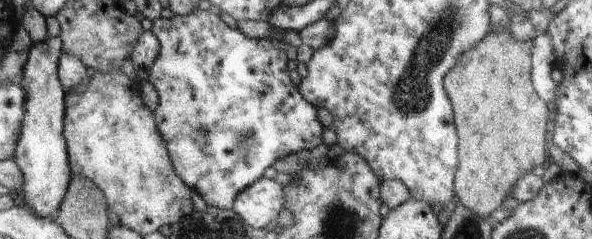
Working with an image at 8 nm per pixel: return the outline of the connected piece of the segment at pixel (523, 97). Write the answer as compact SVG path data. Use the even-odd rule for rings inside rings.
M491 26L490 32L480 40L474 48L464 52L458 58L458 64L444 76L444 88L454 112L454 126L458 132L458 158L459 164L455 172L454 190L460 202L468 210L476 212L480 217L489 218L494 210L502 206L502 202L509 195L510 190L522 176L532 173L536 166L545 165L549 161L546 142L549 139L546 124L553 115L553 108L546 108L546 104L536 96L530 78L530 62L524 58L516 58L516 44L528 44L524 40L516 40L512 34ZM484 180L492 182L482 192L474 186Z

